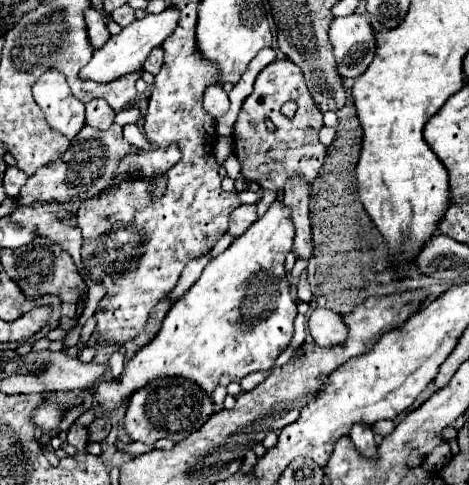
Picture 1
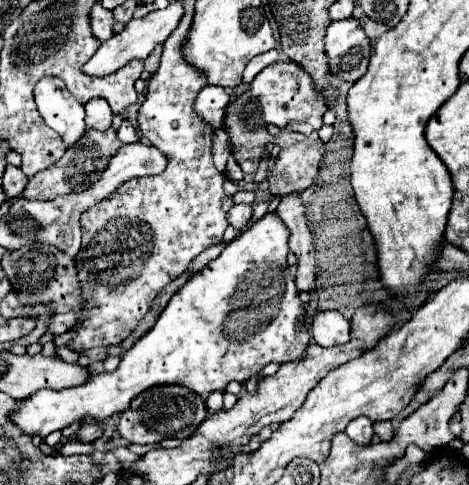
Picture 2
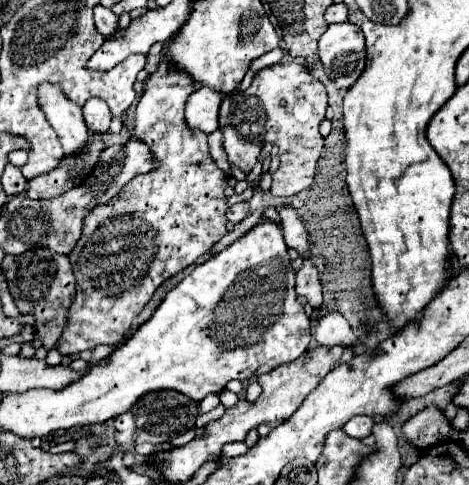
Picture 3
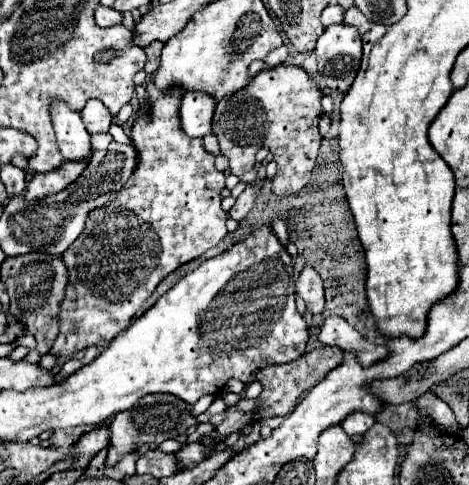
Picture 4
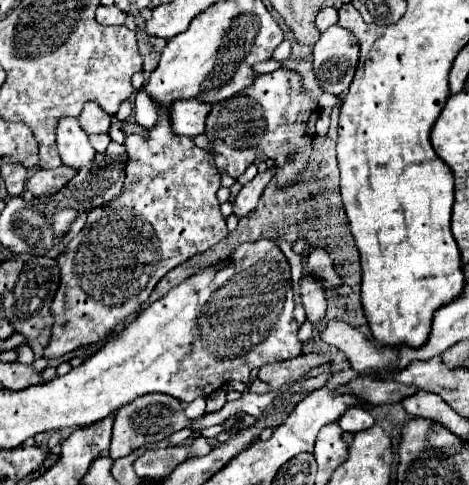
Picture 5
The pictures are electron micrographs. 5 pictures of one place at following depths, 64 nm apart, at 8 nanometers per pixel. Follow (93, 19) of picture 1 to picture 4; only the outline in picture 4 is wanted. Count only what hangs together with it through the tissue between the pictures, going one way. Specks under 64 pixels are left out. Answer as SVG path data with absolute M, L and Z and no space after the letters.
M98 6L94 18L96 18L96 24L100 28L110 28L110 26L122 24L122 14L116 12L114 8L106 8L106 6Z

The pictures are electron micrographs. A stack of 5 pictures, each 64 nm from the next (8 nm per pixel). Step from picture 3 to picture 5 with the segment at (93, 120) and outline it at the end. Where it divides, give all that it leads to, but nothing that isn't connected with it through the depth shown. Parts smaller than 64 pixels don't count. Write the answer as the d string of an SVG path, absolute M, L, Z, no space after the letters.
M88 102L84 104L84 110L78 116L78 120L86 134L102 134L102 132L108 132L112 116L106 114L96 102Z

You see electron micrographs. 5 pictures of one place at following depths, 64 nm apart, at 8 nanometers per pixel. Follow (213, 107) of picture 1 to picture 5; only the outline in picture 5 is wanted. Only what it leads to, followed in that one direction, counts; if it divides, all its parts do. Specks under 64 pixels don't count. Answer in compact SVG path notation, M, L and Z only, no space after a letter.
M182 100L174 102L170 116L172 116L172 128L176 134L184 136L200 136L204 134L204 120L210 112L210 104L204 104L202 100Z

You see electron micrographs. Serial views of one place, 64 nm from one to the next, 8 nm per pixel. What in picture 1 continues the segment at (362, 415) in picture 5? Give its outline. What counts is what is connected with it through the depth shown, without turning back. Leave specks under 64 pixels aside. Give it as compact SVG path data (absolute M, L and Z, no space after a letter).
M356 424L350 432L350 440L354 442L354 446L358 448L360 454L364 454L364 458L368 460L376 460L376 448L378 444L374 442L374 432L370 426L366 424Z

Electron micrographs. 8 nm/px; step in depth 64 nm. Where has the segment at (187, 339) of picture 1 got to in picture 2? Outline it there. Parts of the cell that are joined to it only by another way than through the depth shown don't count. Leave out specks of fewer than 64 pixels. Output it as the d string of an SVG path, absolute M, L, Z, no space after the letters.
M276 212L264 214L260 220L250 224L238 238L234 238L218 258L214 258L202 272L190 278L164 308L154 328L142 336L128 352L122 354L116 372L94 374L90 380L76 388L66 390L40 390L30 398L20 402L20 410L12 414L12 420L20 430L30 436L46 438L54 430L64 430L76 420L102 422L112 414L128 410L134 396L152 388L156 384L180 384L192 388L202 398L208 398L214 390L226 390L226 386L236 380L244 382L252 374L258 374L270 362L288 362L302 356L308 348L310 334L306 328L296 330L298 316L304 314L302 300L294 286L294 278L286 264L288 254L288 228L276 216Z

